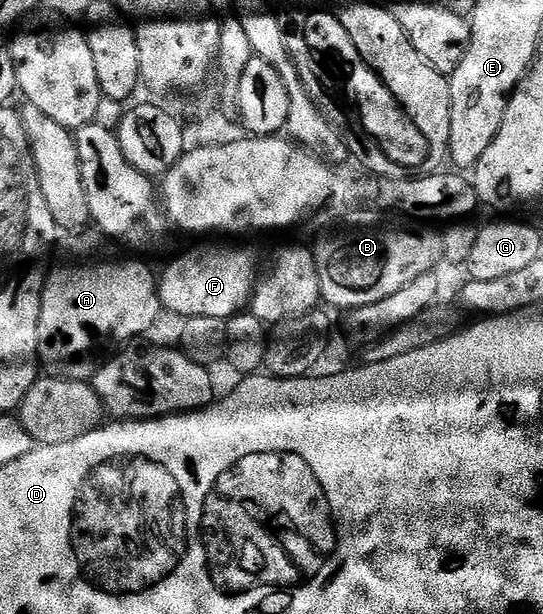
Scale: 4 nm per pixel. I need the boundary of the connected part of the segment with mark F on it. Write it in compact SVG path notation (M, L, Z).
M193 249L182 257L177 257L162 273L159 273L157 293L166 310L178 313L181 319L190 317L220 317L228 319L248 306L253 287L259 280L257 261L245 249Z

